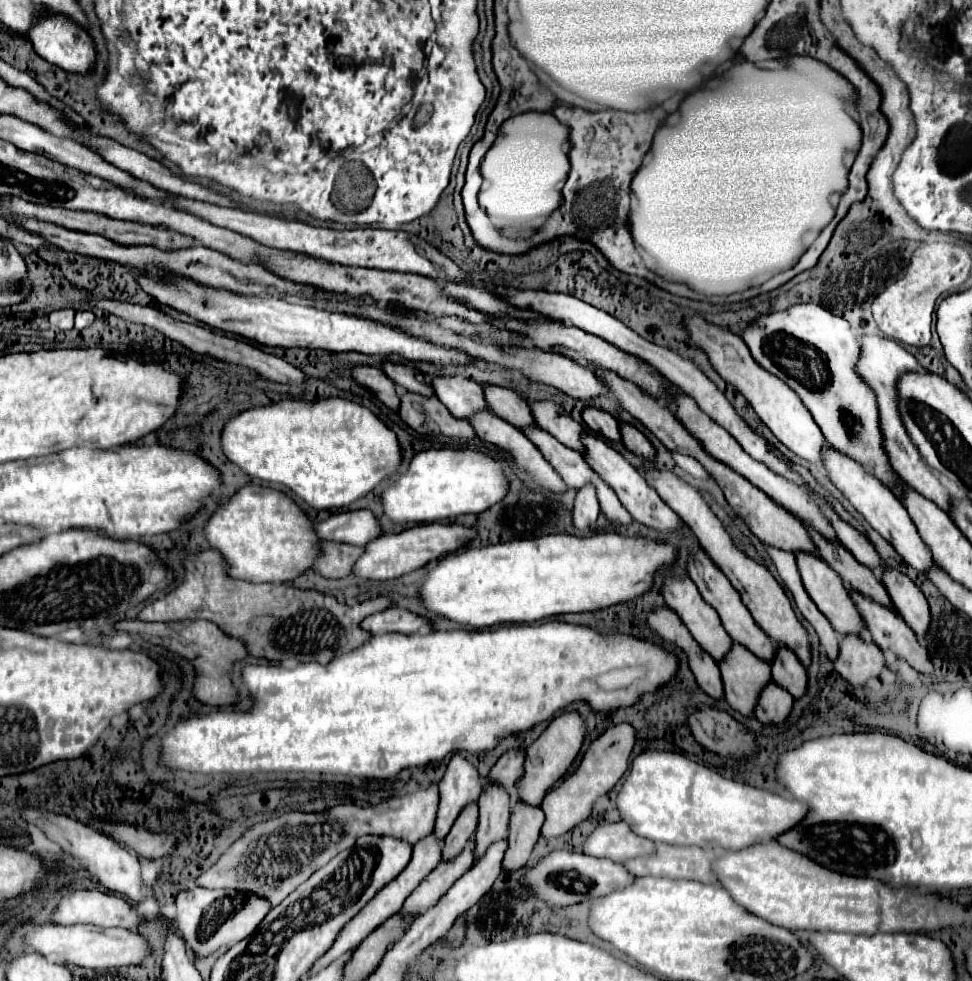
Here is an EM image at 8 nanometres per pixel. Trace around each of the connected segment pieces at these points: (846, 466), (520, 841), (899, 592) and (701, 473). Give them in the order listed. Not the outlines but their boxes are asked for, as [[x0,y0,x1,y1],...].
[[821,443,933,573],[501,801,543,873],[879,569,931,635],[671,451,707,479]]

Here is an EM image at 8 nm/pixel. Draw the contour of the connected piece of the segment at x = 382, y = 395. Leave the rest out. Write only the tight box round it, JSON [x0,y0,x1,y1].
[349,365,397,411]

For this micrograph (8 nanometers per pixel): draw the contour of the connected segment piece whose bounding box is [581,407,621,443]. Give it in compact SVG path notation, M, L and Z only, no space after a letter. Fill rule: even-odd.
M587 407L583 409L581 413L583 421L599 435L611 439L611 441L617 441L621 443L621 437L619 437L619 423L613 415L609 415L607 411L601 411L601 409L593 409L593 407Z

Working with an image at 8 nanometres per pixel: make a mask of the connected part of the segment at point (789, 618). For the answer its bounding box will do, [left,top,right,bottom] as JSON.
[637,467,811,669]

